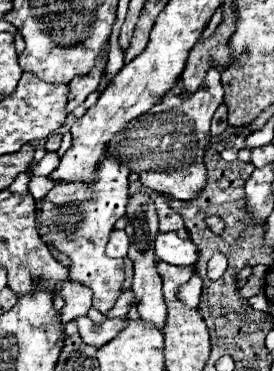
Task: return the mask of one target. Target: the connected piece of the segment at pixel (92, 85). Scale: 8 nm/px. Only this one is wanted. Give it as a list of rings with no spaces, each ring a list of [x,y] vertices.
[[[102,58],[90,74],[86,74],[86,76],[76,76],[76,78],[68,84],[68,86],[70,86],[70,92],[68,92],[66,112],[72,112],[76,106],[80,106],[80,104],[86,100],[86,96],[88,96],[90,92],[98,90],[100,76],[102,76],[102,72],[104,72],[104,68],[106,68],[106,60],[108,60],[108,58]]]

